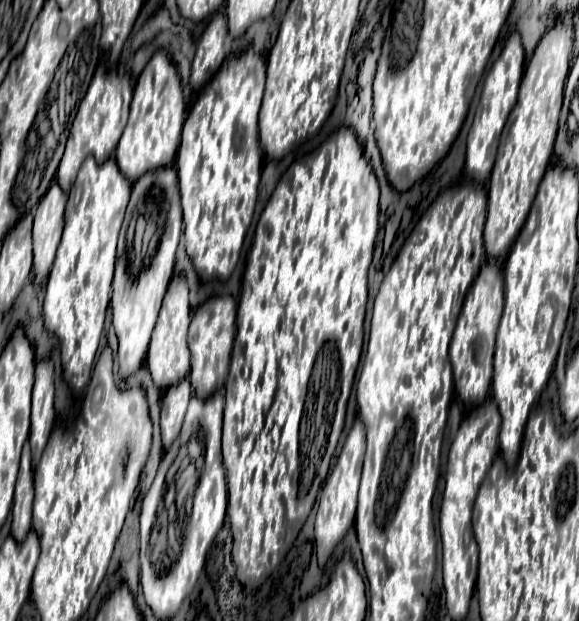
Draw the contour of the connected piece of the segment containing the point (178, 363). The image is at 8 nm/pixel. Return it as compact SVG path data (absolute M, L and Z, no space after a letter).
M174 273L168 289L166 289L166 297L162 301L162 309L158 313L158 321L150 339L150 349L146 355L146 365L152 373L154 383L160 389L166 389L174 383L178 383L188 371L190 371L190 351L188 351L188 343L186 343L186 333L188 333L188 323L192 318L192 309L190 309L190 301L188 301L188 283L180 273Z

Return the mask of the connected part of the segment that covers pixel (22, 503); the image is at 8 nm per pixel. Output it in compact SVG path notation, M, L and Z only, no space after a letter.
M24 445L22 459L20 459L20 471L14 491L14 505L12 505L12 537L16 541L22 541L26 533L30 531L30 517L32 517L32 461L30 461L30 447Z

